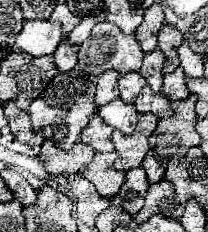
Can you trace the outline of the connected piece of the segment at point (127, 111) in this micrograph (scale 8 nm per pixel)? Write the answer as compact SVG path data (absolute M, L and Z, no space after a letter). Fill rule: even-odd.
M120 98L112 100L106 106L100 106L98 108L98 114L100 114L100 118L108 126L112 126L114 130L120 130L122 134L132 134L136 122L138 122L136 108L130 106L130 104L124 104Z

